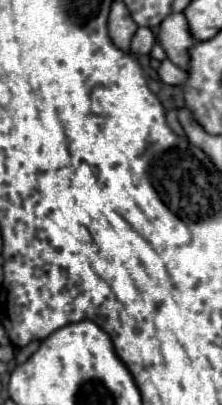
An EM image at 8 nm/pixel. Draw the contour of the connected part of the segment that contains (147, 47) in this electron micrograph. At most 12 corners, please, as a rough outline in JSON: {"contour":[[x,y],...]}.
{"contour":[[139,28],[131,40],[133,54],[149,54],[155,36]]}

